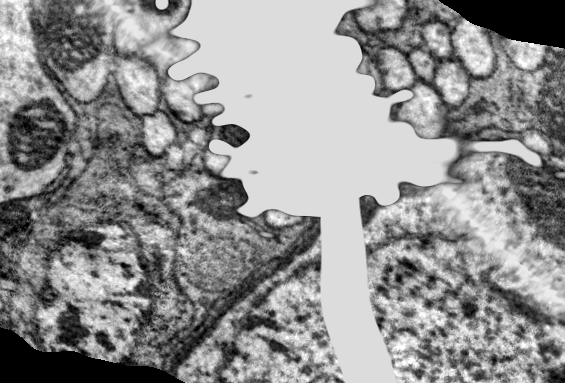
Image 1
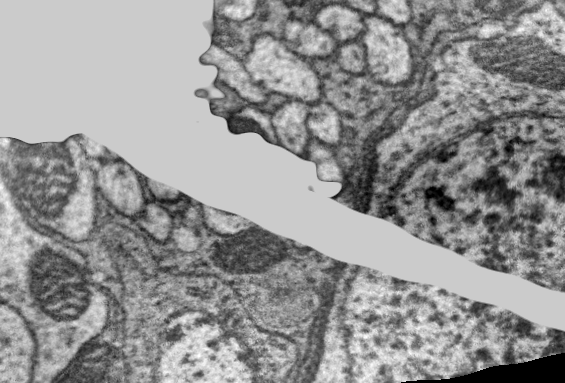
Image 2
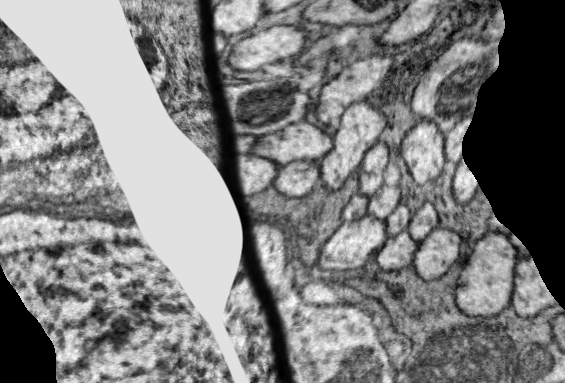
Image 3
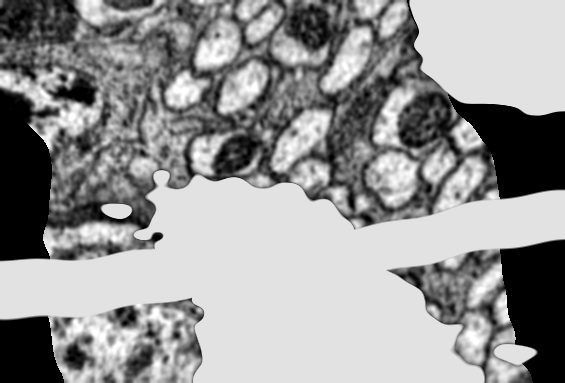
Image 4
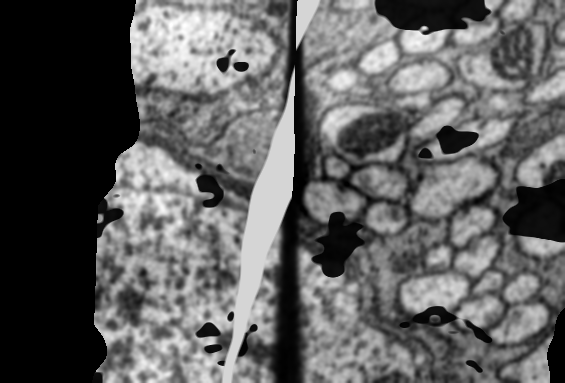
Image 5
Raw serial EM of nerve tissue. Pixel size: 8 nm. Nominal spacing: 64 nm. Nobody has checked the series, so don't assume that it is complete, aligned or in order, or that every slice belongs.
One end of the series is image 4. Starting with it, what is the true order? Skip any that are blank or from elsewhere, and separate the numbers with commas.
4, 3, 1, 2, 5

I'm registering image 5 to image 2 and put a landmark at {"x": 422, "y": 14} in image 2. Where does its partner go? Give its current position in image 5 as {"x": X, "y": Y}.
{"x": 450, "y": 342}

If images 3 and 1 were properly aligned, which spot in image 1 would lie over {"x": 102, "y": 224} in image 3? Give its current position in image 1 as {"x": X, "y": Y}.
{"x": 233, "y": 307}

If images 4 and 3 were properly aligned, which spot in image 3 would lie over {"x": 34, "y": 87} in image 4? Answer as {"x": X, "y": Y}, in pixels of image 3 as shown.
{"x": 26, "y": 84}

